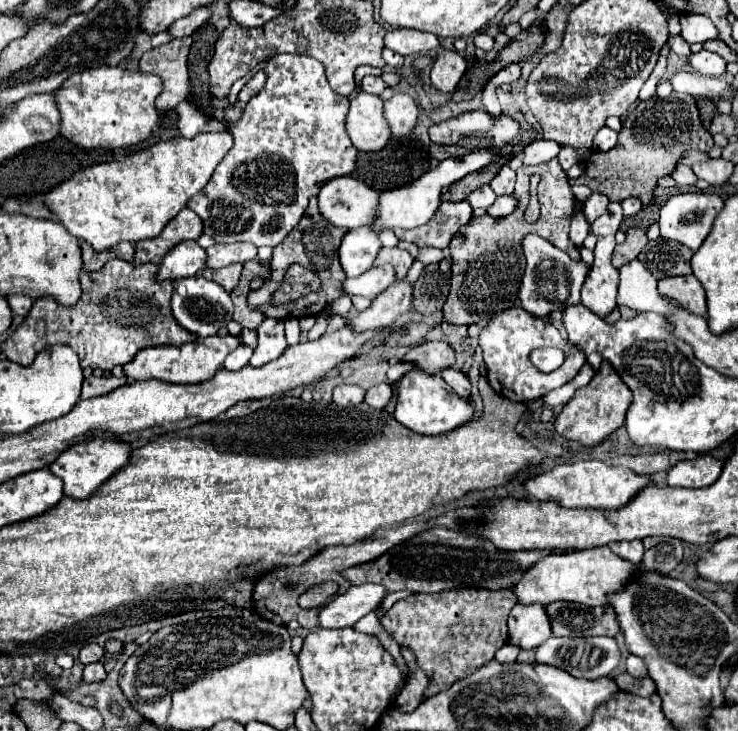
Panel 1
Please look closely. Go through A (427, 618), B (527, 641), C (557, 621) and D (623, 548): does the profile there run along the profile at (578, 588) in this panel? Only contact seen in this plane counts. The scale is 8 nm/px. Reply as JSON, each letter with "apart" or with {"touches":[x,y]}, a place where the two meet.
{"A":{"touches":[513,594]},"B":{"touches":[530,604]},"C":{"touches":[576,602]},"D":{"touches":[620,556]}}

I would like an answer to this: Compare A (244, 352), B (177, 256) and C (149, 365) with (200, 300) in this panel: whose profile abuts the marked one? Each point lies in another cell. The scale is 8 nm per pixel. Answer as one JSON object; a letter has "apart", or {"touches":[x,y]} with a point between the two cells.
{"A":"apart","B":{"touches":[186,276]},"C":{"touches":[207,336]}}

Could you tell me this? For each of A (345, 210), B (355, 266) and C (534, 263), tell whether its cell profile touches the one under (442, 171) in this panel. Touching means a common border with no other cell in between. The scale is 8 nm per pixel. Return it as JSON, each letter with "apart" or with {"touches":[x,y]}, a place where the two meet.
{"A":{"touches":[376,209]},"B":{"touches":[372,230]},"C":"apart"}

